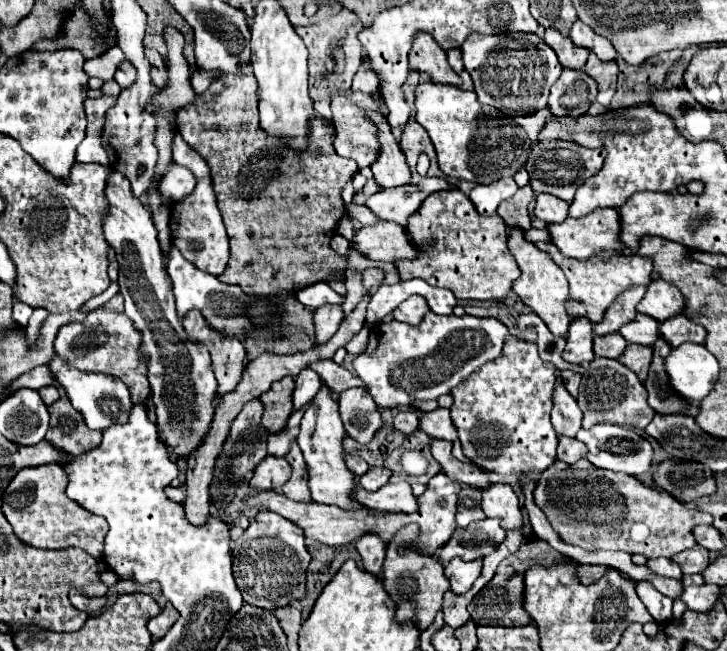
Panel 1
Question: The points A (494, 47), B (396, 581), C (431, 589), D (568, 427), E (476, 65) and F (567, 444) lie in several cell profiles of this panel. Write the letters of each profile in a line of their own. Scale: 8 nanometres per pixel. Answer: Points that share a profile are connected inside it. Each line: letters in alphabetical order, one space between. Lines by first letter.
A E
B C
D
F

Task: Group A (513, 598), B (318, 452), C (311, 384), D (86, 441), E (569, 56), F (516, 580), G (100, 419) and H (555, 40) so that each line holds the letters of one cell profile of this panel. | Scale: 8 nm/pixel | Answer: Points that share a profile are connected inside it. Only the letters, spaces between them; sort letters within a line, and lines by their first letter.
A F
B
C
D
E H
G

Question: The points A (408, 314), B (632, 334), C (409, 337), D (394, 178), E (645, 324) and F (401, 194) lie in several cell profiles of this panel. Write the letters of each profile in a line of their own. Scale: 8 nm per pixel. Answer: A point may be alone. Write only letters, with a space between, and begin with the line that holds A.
A
B E
C
D
F

